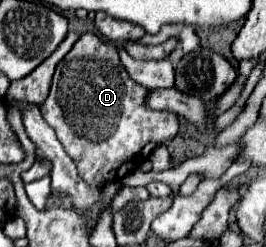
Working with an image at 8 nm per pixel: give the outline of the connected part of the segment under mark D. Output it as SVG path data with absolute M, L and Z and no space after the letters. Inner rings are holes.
M84 33L74 43L70 53L58 63L54 79L52 79L50 95L42 103L42 117L56 131L58 141L64 145L66 153L76 163L78 175L90 187L106 185L106 181L122 181L130 171L136 171L142 165L142 161L148 159L156 143L164 143L176 135L178 131L176 115L170 111L148 109L144 105L146 95L148 95L148 89L142 85L136 85L124 71L118 57L118 47L110 41L100 39L94 33Z

